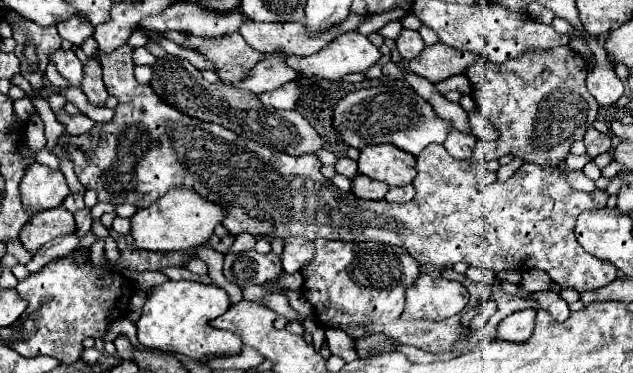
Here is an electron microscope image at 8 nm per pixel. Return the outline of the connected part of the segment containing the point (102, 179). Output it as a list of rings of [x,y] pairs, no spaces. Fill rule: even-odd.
[[[122,45],[118,49],[114,49],[112,53],[104,53],[100,51],[98,53],[98,59],[102,63],[102,69],[104,69],[104,87],[108,91],[108,95],[114,95],[118,97],[118,105],[114,109],[114,117],[112,121],[108,123],[96,123],[92,127],[92,131],[88,133],[82,133],[82,135],[68,135],[68,133],[62,133],[56,147],[52,149],[52,153],[56,157],[70,157],[72,163],[74,163],[74,171],[78,175],[78,179],[82,181],[82,185],[86,189],[94,189],[98,193],[98,201],[108,201],[108,203],[132,203],[136,207],[148,207],[152,205],[158,197],[162,197],[170,187],[176,187],[176,185],[188,185],[188,189],[194,189],[198,191],[200,195],[206,195],[206,199],[210,201],[216,201],[220,207],[224,207],[226,211],[226,219],[224,219],[224,227],[232,233],[232,235],[240,235],[240,233],[250,233],[250,235],[276,235],[280,239],[286,239],[288,235],[300,235],[300,237],[306,237],[310,241],[322,237],[322,239],[340,239],[340,241],[376,241],[376,243],[386,243],[386,245],[396,245],[396,247],[402,247],[406,249],[420,265],[420,273],[434,273],[438,275],[444,267],[452,267],[454,263],[458,261],[464,261],[472,267],[482,267],[482,269],[490,269],[494,273],[498,271],[504,271],[504,269],[514,269],[514,271],[528,271],[528,269],[542,269],[550,275],[552,281],[556,281],[560,287],[564,289],[576,289],[578,293],[582,291],[594,291],[594,289],[600,289],[608,283],[612,283],[616,279],[616,267],[612,267],[612,263],[608,261],[602,261],[602,259],[596,259],[594,255],[590,255],[588,251],[584,251],[580,247],[580,243],[576,241],[576,235],[574,235],[574,223],[576,223],[576,217],[586,211],[586,209],[604,209],[606,207],[606,199],[608,199],[608,193],[606,191],[592,191],[592,193],[584,193],[584,191],[576,191],[572,189],[568,183],[566,183],[566,177],[560,169],[556,167],[542,167],[542,165],[534,165],[534,163],[524,163],[508,181],[502,181],[502,183],[494,183],[494,185],[488,185],[486,191],[480,189],[478,185],[478,179],[474,175],[474,161],[466,159],[452,159],[452,155],[448,155],[448,151],[442,147],[442,145],[428,145],[420,155],[416,156],[416,170],[417,175],[413,180],[412,184],[414,189],[416,189],[416,195],[412,201],[408,203],[388,203],[388,201],[362,201],[358,199],[352,191],[342,191],[338,189],[336,185],[332,185],[330,179],[326,179],[322,173],[320,173],[320,159],[316,155],[300,155],[300,157],[294,157],[294,155],[288,155],[288,153],[280,153],[280,151],[274,151],[274,149],[268,149],[268,147],[262,147],[258,143],[254,143],[252,139],[244,139],[236,133],[232,133],[230,129],[224,129],[220,125],[214,125],[214,123],[206,123],[206,121],[200,121],[200,119],[194,119],[194,117],[188,117],[184,113],[180,113],[178,109],[166,105],[162,99],[158,99],[156,91],[150,87],[150,85],[142,85],[134,79],[134,61],[132,61],[132,53],[134,49],[130,45]]]

